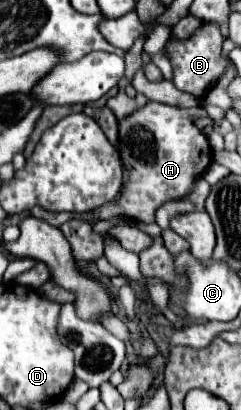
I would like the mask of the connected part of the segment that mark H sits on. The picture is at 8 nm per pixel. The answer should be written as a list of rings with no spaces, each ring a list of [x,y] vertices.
[[[148,102],[128,118],[120,120],[120,156],[126,168],[130,168],[130,182],[118,202],[108,202],[96,212],[68,214],[68,212],[46,212],[34,208],[30,214],[52,226],[64,224],[68,218],[98,218],[106,220],[112,216],[130,216],[142,224],[154,224],[156,210],[170,200],[182,200],[192,192],[196,178],[210,166],[210,142],[208,136],[194,124],[196,116],[206,114],[204,108],[178,108],[160,102]]]

